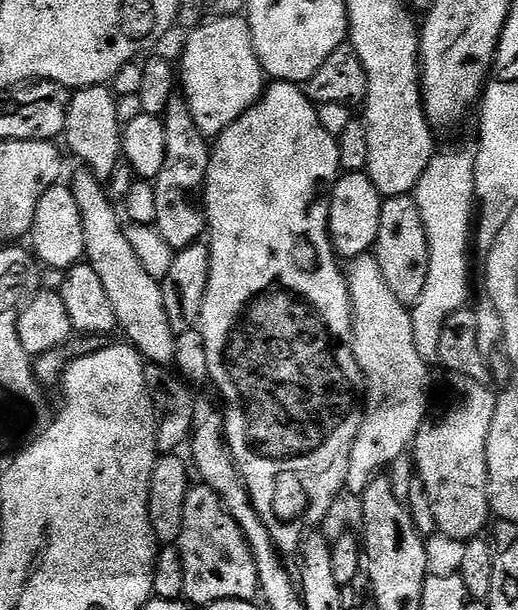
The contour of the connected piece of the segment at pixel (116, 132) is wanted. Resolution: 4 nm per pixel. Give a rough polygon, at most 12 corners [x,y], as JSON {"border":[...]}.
{"border":[[112,87],[70,95],[63,140],[102,182],[122,163]]}

